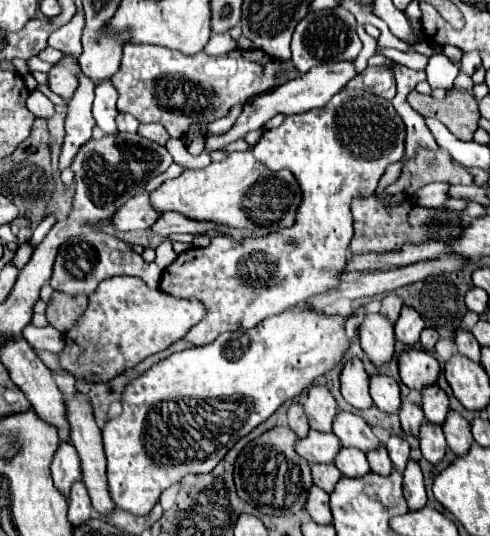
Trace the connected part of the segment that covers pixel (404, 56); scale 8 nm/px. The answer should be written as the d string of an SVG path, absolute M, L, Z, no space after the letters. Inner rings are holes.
M376 47L376 53L384 53L388 59L396 61L398 65L406 65L406 67L414 67L414 69L424 69L428 63L428 57L416 53L414 49L410 53L402 53L398 49L380 49Z

